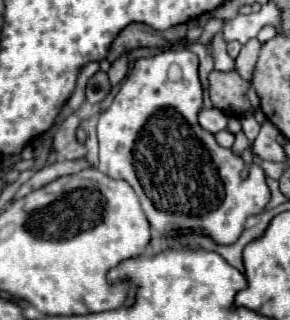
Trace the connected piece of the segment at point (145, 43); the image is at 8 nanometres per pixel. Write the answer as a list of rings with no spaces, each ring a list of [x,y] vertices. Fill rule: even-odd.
[[[130,23],[114,37],[108,49],[108,61],[116,61],[122,53],[136,47],[166,47],[178,43],[186,37],[186,29],[186,25],[176,25],[166,31],[156,31],[144,23]]]

